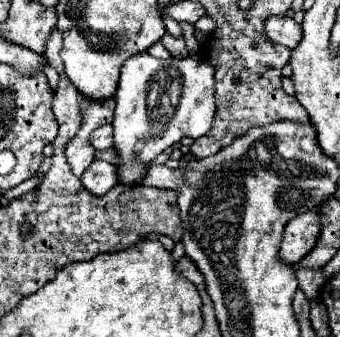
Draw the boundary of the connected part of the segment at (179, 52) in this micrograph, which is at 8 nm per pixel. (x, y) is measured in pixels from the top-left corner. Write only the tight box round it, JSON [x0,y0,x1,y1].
[162,33,190,59]

